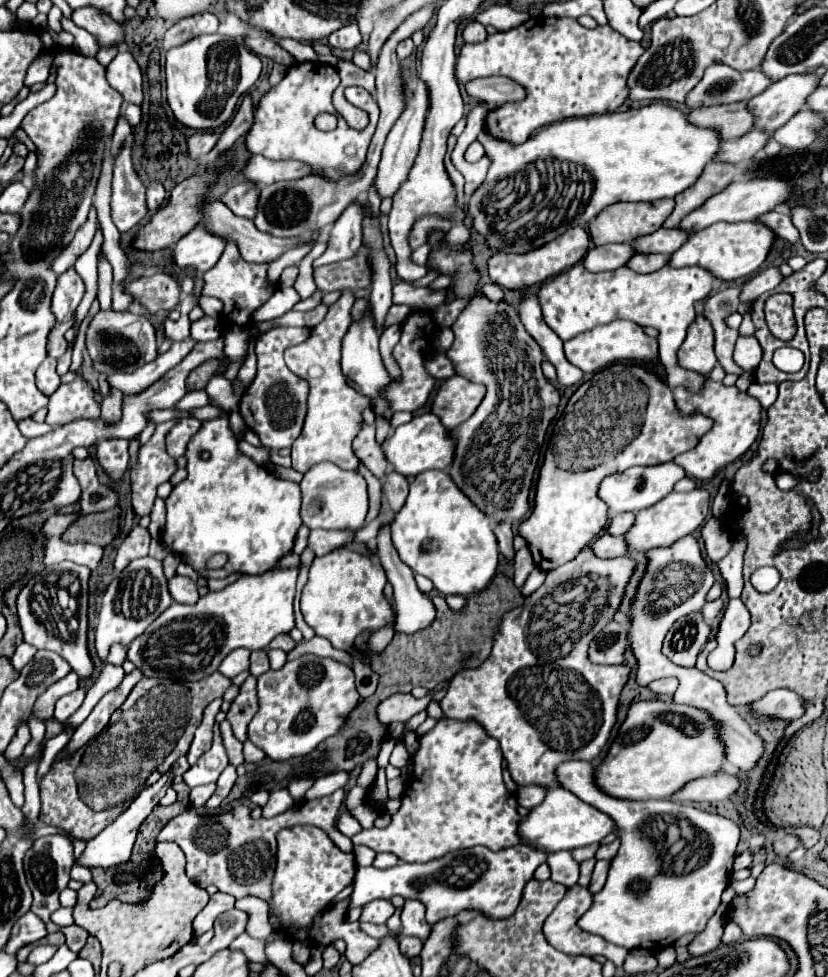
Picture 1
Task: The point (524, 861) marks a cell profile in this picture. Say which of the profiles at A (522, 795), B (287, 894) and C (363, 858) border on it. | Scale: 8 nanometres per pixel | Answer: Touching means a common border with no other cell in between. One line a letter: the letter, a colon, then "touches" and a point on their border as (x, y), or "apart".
A: apart
B: touches (354, 875)
C: touches (364, 866)

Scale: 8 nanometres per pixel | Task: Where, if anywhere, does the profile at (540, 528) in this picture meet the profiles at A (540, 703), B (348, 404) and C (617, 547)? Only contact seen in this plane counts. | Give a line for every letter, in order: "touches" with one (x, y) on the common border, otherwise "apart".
A: touches (568, 561)
B: apart
C: touches (595, 538)

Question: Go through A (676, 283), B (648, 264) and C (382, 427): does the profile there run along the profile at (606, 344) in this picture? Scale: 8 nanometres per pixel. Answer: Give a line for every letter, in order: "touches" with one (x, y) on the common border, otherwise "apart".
A: touches (603, 324)
B: apart
C: apart

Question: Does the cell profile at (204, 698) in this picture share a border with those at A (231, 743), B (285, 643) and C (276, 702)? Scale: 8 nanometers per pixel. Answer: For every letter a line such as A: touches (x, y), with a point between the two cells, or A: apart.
A: apart
B: apart
C: apart

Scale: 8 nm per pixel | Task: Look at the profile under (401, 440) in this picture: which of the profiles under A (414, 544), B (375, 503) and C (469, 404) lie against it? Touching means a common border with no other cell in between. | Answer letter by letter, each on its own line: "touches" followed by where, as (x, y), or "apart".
A: touches (431, 469)
B: apart
C: touches (439, 420)

